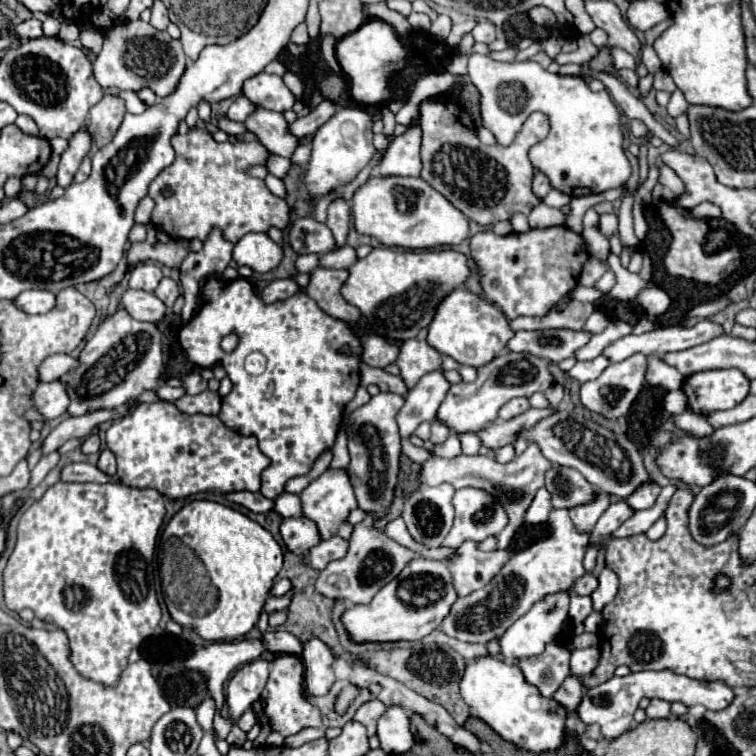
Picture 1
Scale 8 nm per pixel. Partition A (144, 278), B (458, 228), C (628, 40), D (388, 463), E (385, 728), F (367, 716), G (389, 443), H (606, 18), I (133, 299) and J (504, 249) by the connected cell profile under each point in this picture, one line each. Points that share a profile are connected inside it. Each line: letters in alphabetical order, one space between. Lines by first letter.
A
B
C H
D G
E
F
I
J

